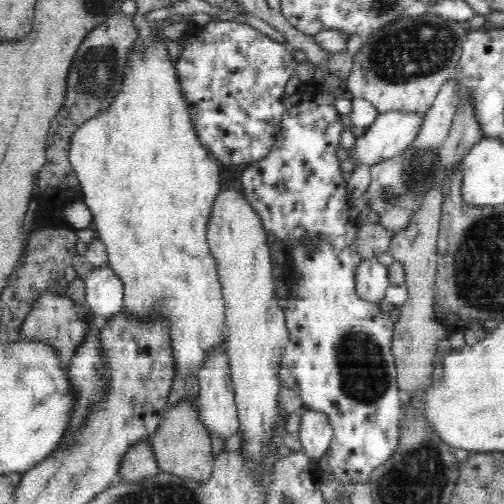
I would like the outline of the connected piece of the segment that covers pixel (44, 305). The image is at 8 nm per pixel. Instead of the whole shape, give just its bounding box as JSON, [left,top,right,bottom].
[21,293,96,368]

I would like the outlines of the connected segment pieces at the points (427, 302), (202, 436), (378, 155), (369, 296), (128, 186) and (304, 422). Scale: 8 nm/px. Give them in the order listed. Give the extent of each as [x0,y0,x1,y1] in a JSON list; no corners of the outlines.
[[388,188,446,396],[149,404,214,481],[349,110,426,167],[355,259,390,304],[68,44,226,375],[298,409,333,462]]

